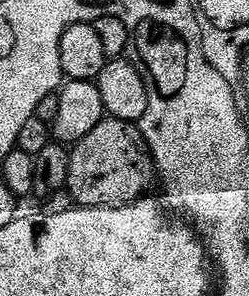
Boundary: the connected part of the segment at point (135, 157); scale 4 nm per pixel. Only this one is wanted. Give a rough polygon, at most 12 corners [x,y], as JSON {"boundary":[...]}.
{"boundary":[[101,120],[69,151],[78,207],[122,207],[155,179],[140,126]]}

